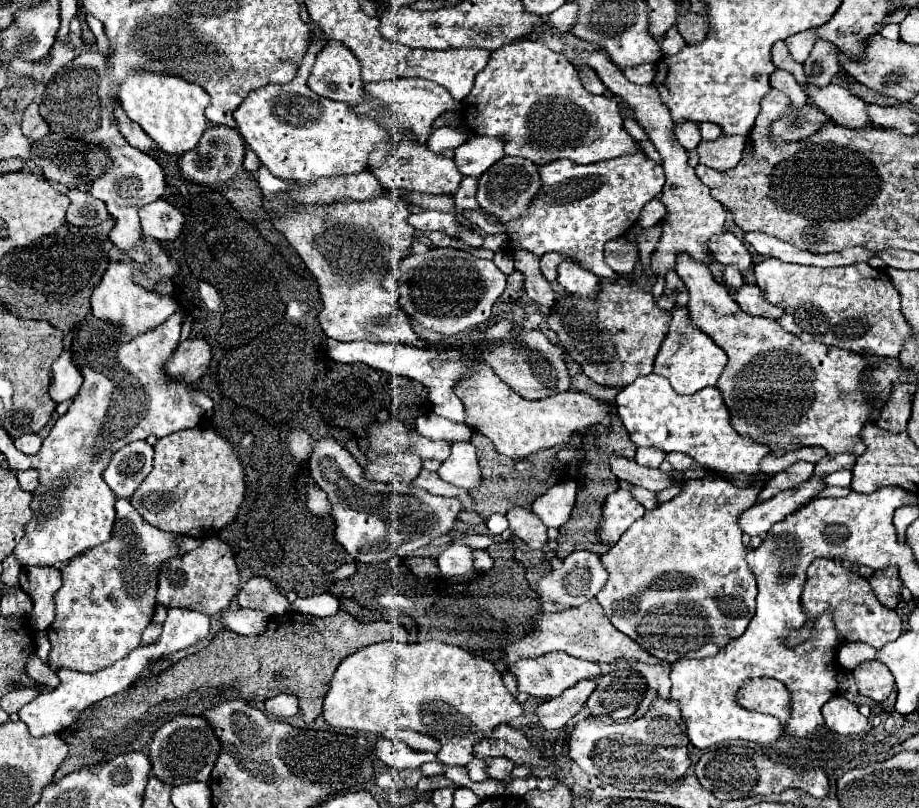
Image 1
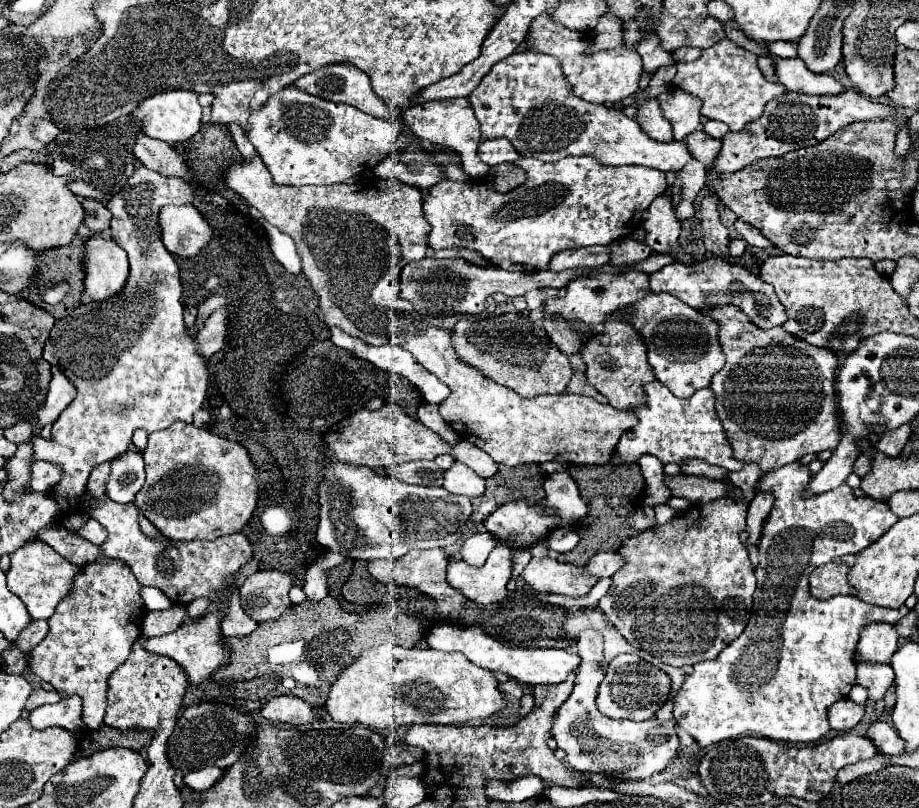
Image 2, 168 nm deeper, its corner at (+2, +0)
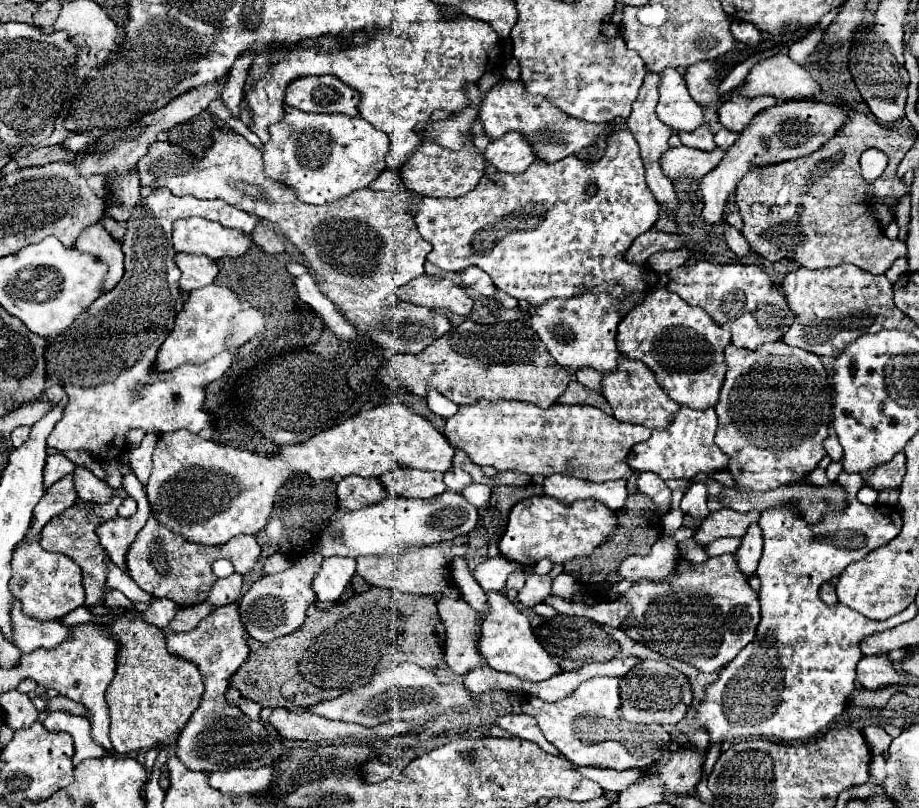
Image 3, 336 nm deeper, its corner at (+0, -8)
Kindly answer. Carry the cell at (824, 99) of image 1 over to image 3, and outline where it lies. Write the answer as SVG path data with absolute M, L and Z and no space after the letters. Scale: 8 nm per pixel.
M775 54L755 62L745 82L733 92L753 98L767 94L781 102L815 96L821 90L803 66L795 64L787 54Z

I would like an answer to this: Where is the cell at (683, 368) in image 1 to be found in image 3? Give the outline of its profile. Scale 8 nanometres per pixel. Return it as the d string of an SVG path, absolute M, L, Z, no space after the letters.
M667 288L653 290L619 324L617 344L631 360L641 360L657 376L663 392L681 406L695 410L713 408L725 380L725 346L731 334L717 326L713 318L699 308L691 308L679 294Z

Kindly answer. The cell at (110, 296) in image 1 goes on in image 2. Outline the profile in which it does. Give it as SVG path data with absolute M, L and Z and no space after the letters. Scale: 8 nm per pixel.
M99 234L87 240L85 248L87 278L85 290L91 300L107 300L119 294L129 280L127 254L113 240L107 240Z

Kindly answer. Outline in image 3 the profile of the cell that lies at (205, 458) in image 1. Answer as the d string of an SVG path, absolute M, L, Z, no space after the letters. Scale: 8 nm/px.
M391 400L389 404L381 404L367 412L359 412L355 418L347 418L345 422L329 430L323 430L303 444L283 444L279 446L279 454L271 456L239 450L233 446L223 446L213 440L201 440L197 434L191 434L187 430L163 434L159 436L153 452L153 472L145 490L151 504L151 512L157 514L157 520L163 526L173 530L175 534L183 534L191 542L217 546L229 542L239 534L257 534L259 530L263 530L271 514L271 504L275 502L277 490L297 474L309 476L311 480L339 480L351 474L369 478L381 476L387 470L399 466L447 472L453 466L453 454L455 452L447 438L427 418L415 414L399 400Z

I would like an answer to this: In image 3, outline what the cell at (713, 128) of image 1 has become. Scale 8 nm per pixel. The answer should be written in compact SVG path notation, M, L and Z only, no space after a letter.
M721 128L721 130L715 134L715 144L717 144L719 148L729 148L729 146L735 144L737 138L739 138L737 132L731 132L731 130L727 130L727 128Z

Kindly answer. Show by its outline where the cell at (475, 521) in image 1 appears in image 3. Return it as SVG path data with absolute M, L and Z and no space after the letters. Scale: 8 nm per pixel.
M531 496L513 506L507 532L499 542L499 550L507 560L519 562L523 566L533 566L543 558L549 558L553 564L563 564L573 558L589 556L615 532L615 528L617 514L593 498L565 504L549 496Z

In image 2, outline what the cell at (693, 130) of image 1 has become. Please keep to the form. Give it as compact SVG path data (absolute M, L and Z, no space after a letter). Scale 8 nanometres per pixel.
M671 88L659 94L659 102L665 118L673 126L677 142L683 142L687 134L693 134L701 128L701 102L695 96L685 94L679 88Z

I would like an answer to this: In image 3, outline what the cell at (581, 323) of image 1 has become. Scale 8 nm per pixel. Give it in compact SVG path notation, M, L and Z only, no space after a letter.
M627 356L619 358L619 366L615 372L603 376L603 396L613 408L613 416L619 422L629 422L629 424L641 424L651 430L667 428L669 422L675 418L675 412L681 408L677 402L673 402L659 386L655 380L655 374L643 366L643 362L629 360Z

